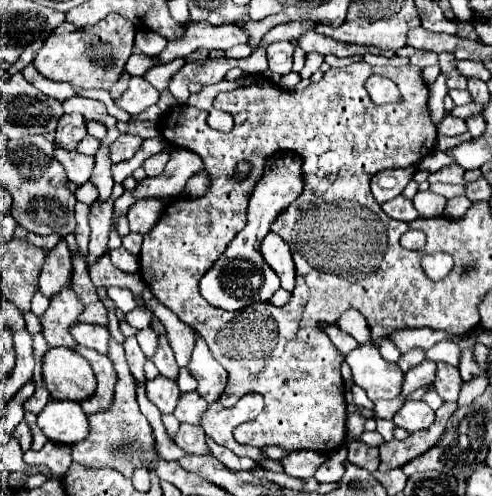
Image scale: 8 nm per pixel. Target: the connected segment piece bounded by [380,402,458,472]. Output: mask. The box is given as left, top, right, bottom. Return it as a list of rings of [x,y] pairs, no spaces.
[[[444,402],[436,410],[436,420],[434,420],[434,424],[430,428],[420,430],[420,432],[414,432],[414,434],[410,434],[402,442],[390,440],[390,442],[382,444],[380,446],[380,470],[382,472],[388,472],[388,470],[394,470],[394,468],[402,468],[410,460],[414,460],[420,454],[428,452],[438,442],[438,438],[444,434],[446,422],[448,422],[448,418],[452,416],[452,412],[456,408],[458,408],[456,404]]]

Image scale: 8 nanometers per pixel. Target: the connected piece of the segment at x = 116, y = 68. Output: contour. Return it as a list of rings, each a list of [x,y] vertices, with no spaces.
[[[106,16],[96,26],[76,28],[74,24],[64,22],[58,26],[42,44],[34,58],[36,70],[54,82],[70,82],[80,88],[104,88],[110,90],[118,78],[124,74],[124,64],[134,48],[136,28],[128,24],[122,16]]]

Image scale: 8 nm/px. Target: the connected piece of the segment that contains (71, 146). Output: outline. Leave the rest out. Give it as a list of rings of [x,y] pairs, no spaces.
[[[64,114],[58,120],[58,128],[54,134],[54,144],[68,152],[76,150],[76,146],[86,136],[86,120],[80,114]]]

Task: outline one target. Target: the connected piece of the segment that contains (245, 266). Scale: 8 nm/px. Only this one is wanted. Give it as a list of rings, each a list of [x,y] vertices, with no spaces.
[[[292,154],[276,156],[270,162],[272,164],[266,166],[266,172],[260,184],[256,184],[252,192],[246,228],[238,232],[236,238],[228,244],[236,248],[226,248],[226,252],[216,260],[216,264],[200,280],[200,292],[204,300],[226,312],[242,310],[254,302],[270,302],[274,292],[280,290],[280,280],[276,272],[272,272],[272,268],[266,264],[260,252],[260,246],[264,236],[270,232],[272,220],[282,212],[282,208],[286,208],[292,200],[296,200],[298,192],[302,190],[302,172],[300,172],[300,158]]]

